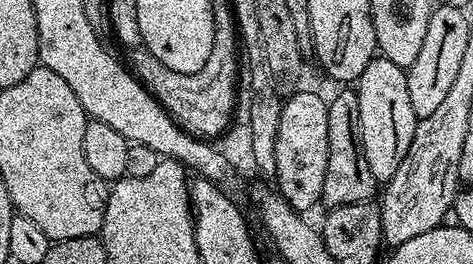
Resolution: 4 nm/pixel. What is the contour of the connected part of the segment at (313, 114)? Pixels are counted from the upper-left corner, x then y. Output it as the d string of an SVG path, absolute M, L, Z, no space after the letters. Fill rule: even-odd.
M296 93L285 100L278 120L275 140L277 173L275 188L302 214L307 214L322 201L322 183L326 183L326 159L328 158L328 101L316 93Z

